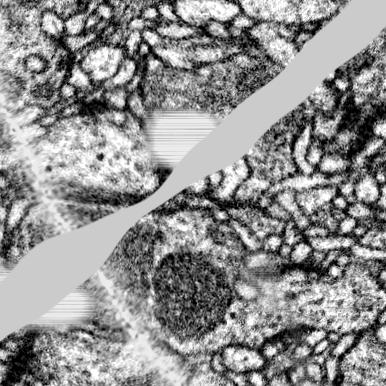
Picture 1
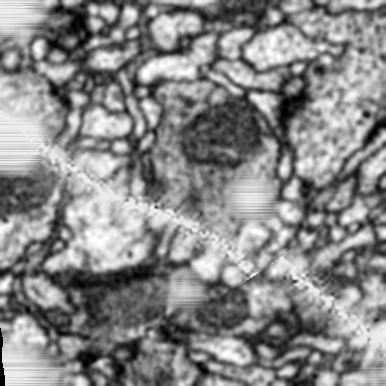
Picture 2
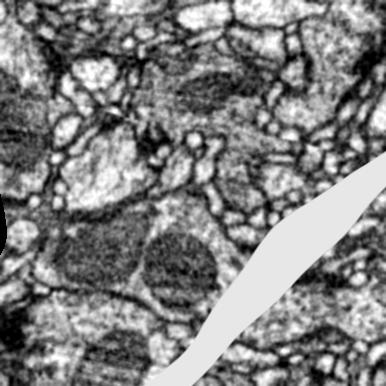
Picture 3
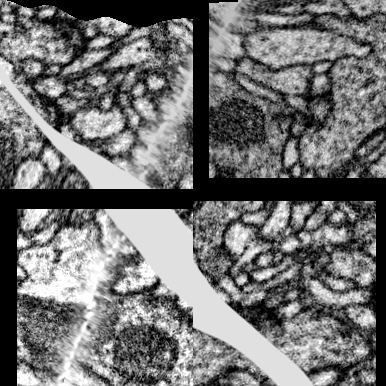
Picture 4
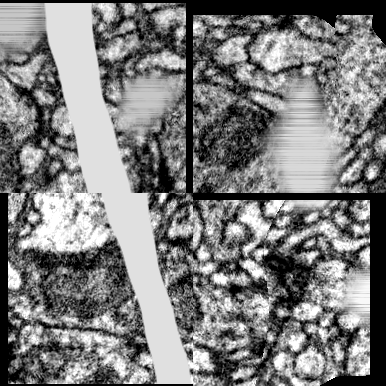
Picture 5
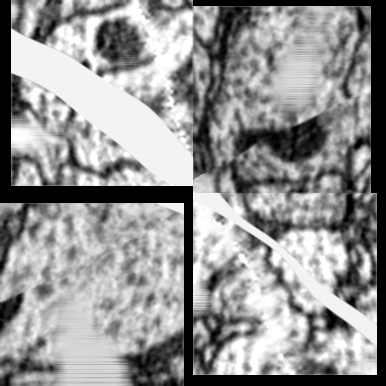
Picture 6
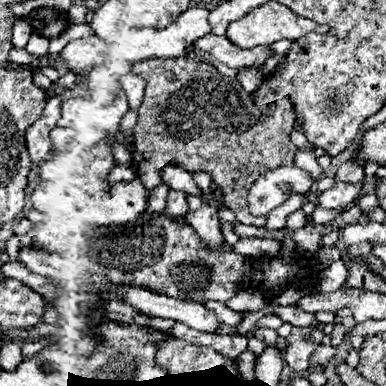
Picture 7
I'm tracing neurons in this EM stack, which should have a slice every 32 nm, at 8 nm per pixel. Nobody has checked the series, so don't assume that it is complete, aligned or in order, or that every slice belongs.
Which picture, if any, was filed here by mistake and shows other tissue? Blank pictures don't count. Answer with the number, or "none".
6

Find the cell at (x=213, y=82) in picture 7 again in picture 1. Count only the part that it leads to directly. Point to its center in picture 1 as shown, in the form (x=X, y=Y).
(x=238, y=96)

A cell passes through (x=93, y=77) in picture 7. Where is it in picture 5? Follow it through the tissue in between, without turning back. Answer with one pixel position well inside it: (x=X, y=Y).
(x=115, y=93)

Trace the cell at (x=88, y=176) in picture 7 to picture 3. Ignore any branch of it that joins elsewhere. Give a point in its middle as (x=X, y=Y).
(x=110, y=169)

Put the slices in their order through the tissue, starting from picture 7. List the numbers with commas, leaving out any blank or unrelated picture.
7, 2, 5, 4, 3, 1

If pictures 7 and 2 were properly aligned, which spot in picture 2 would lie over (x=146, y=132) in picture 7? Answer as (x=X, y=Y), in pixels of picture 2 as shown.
(x=163, y=158)

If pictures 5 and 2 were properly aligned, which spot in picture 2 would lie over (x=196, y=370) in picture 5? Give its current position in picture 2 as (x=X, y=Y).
(x=244, y=365)

